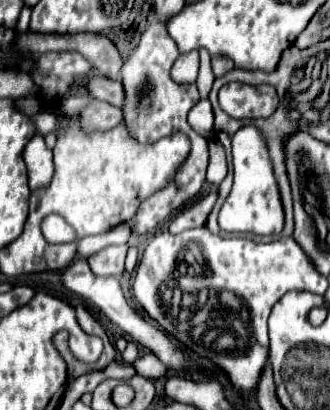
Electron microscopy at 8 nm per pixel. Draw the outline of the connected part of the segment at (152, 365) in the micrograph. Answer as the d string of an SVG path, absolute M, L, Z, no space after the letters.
M152 353L136 359L132 365L136 367L138 375L148 377L148 379L152 379L152 381L158 381L158 379L162 379L162 377L168 375L168 373L166 373L166 367L164 367Z

